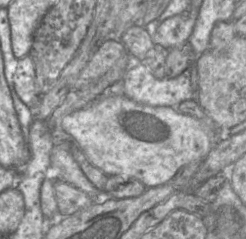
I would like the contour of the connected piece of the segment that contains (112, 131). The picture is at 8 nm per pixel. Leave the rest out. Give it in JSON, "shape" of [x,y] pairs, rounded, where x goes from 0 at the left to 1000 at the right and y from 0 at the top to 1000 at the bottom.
{"shape":[[[504,393],[447,397],[268,481],[236,540],[431,732],[541,741],[593,787],[691,762],[740,699],[829,669],[870,615],[866,569],[801,494],[732,473],[711,448],[569,435]]]}

